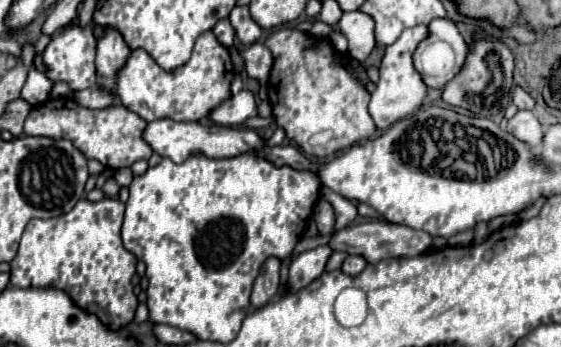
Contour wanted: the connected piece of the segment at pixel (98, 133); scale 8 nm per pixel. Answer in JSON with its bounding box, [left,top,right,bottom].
[24,99,154,171]

